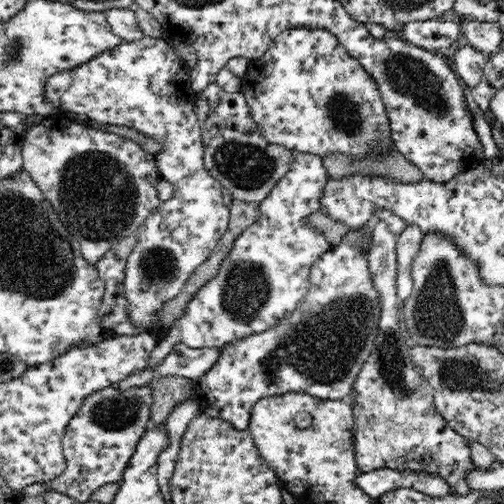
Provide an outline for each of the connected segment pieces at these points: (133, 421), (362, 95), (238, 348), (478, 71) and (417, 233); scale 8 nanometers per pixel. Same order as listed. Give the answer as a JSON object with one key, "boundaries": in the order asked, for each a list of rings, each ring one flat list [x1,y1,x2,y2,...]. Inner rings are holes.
{"boundaries":[[[150,384,128,390,121,390,118,385,114,385,86,396,70,419,62,439,66,469,60,476,44,483,76,503,90,501,92,492,106,484,119,484,136,452,138,440,150,427,152,405,154,395]],[[298,28,280,32,259,59,249,61,241,77,241,93,248,103,252,121,266,140,295,153,321,157,340,153,370,162,372,156,376,158,395,150,390,138,391,123,376,81,327,30]],[[348,232,338,246,325,252,310,269,309,283,306,296,293,313,267,332,224,346,216,365,195,381,195,400,202,414,225,420,238,430,248,430,254,404,267,397,300,392,321,400,348,400,361,367,376,346,381,307,369,271,367,253,361,248,361,232]],[[470,45,458,47,454,54,454,69,458,76,466,82,469,87,479,84,483,77,483,69,488,62,488,55,480,52]],[[408,224,397,239,397,295,403,302,410,296,413,289,411,266,424,240,424,232,416,224]]]}

